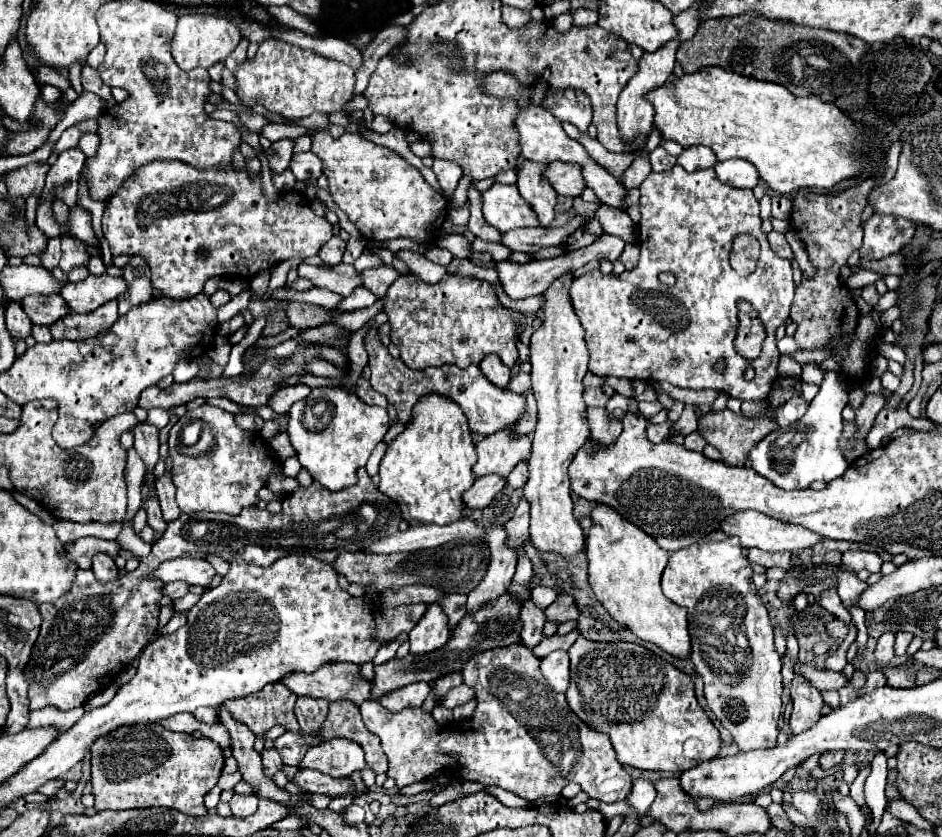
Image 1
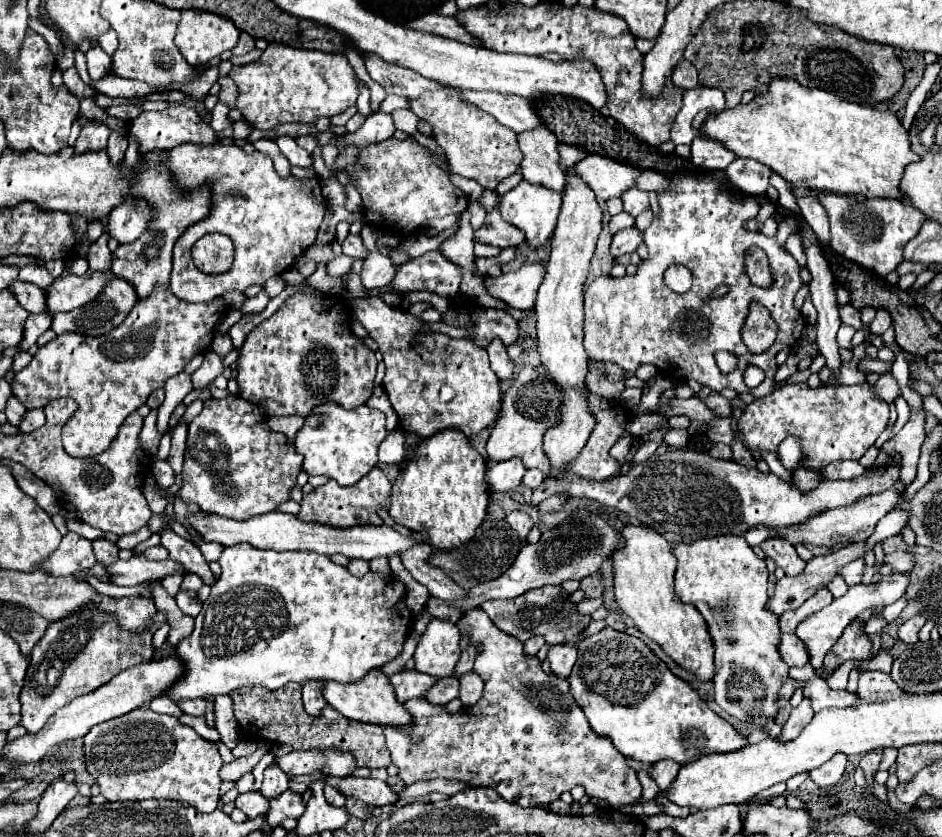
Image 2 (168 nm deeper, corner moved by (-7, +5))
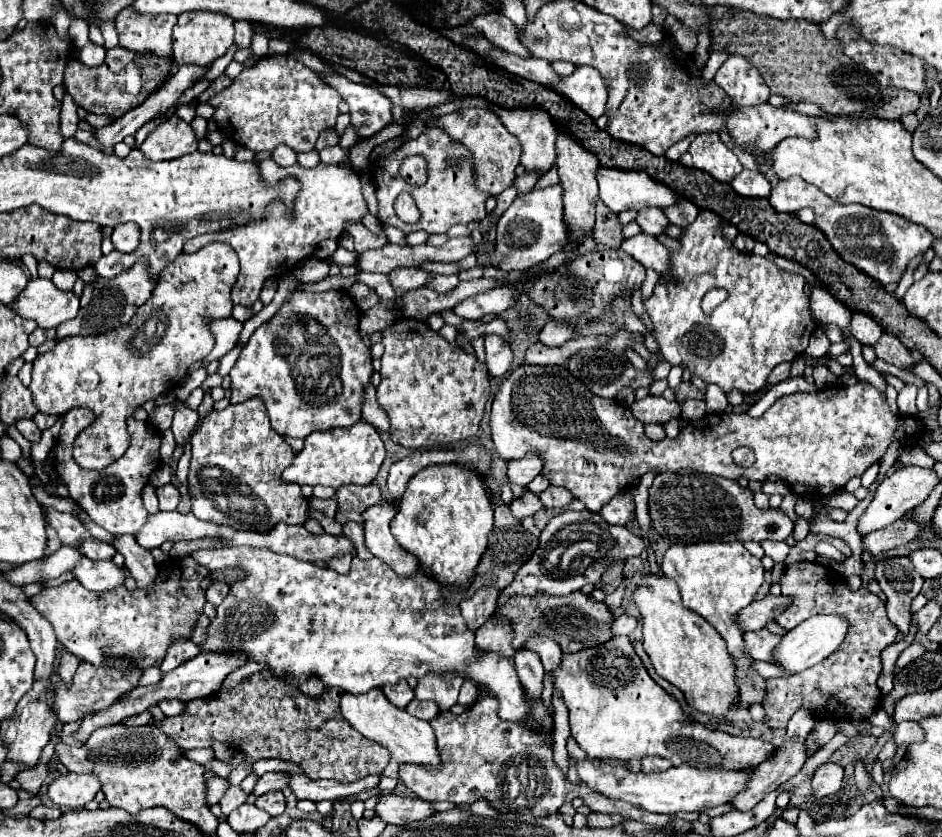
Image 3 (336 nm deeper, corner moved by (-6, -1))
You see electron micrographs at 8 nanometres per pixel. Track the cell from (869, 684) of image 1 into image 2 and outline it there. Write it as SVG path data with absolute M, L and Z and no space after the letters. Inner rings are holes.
M810 665L792 667L790 677L804 683L804 695L810 695L814 711L820 711L824 707L850 707L858 701L858 695L852 691L830 689L826 679L822 679Z

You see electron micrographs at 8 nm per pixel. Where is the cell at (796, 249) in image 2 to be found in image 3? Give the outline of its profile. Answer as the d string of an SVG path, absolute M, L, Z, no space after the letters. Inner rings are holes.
M811 287L811 307L815 313L815 319L825 325L825 323L835 323L841 327L843 333L849 335L849 319L851 311L841 301L835 301L825 289Z

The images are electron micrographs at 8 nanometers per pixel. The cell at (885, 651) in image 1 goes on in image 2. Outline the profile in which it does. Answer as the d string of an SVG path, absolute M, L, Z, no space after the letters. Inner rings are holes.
M916 615L916 617L912 617L912 619L904 621L904 623L900 623L900 627L898 627L898 641L906 643L906 645L918 643L918 631L920 631L920 627L924 623L926 623L926 619L920 617L920 615Z

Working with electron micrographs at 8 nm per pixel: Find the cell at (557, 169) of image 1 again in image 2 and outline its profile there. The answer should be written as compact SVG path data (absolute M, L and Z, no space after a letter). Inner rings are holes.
M588 155L586 159L568 167L566 175L582 179L598 199L610 199L620 197L626 189L634 187L638 171L602 155Z

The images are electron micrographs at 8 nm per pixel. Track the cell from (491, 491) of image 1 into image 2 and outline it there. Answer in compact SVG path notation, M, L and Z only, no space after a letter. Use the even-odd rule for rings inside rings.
M510 459L502 463L492 463L486 471L486 483L490 493L504 493L516 489L522 483L524 465L520 459Z

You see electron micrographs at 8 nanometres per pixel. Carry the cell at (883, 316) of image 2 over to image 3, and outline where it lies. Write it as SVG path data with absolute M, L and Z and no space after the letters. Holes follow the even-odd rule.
M883 333L879 341L877 341L875 349L877 349L877 357L879 359L883 359L887 363L893 363L899 369L911 371L913 365L915 365L915 361L909 355L909 349L897 337L893 337L891 333Z

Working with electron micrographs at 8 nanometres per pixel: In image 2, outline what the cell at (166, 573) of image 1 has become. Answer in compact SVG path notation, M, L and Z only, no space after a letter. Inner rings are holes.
M134 555L128 561L118 559L116 563L108 565L106 571L110 573L110 579L116 585L140 585L144 581L162 581L164 577L174 573L186 575L186 571L182 571L182 567L178 567L178 563L174 563L172 559L148 561L144 555Z

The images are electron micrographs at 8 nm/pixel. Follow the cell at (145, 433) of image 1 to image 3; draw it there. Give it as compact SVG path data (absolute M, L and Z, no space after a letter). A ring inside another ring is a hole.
M175 485L157 487L157 497L159 497L159 509L161 511L175 511L179 501L181 501L181 495L179 495Z

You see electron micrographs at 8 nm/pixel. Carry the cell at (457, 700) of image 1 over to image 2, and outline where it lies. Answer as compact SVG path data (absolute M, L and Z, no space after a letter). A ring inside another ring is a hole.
M456 677L438 679L436 685L426 693L426 699L434 705L446 705L448 701L456 699L460 693L460 681Z

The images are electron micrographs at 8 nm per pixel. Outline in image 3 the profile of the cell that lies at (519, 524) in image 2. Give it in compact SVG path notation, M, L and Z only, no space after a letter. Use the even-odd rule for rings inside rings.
M525 487L525 491L523 491L523 495L517 497L509 507L511 507L513 517L517 517L517 519L523 519L525 515L535 515L537 511L543 509L539 497L537 497L535 493L531 493L527 487Z

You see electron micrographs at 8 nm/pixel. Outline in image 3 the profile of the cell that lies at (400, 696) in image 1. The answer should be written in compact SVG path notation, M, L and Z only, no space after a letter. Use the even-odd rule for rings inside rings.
M399 681L399 683L395 683L395 685L383 685L381 691L385 693L385 697L387 697L393 705L397 705L397 707L401 707L401 709L403 709L411 699L415 699L415 693L413 693L413 689L407 685L407 681Z

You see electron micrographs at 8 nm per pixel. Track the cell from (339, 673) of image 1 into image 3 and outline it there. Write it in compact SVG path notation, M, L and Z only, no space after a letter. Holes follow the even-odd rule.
M369 689L369 693L365 693L365 695L345 693L341 699L341 713L351 723L351 727L357 729L363 737L379 743L381 747L385 747L389 751L391 759L383 771L385 777L399 779L399 767L405 763L429 765L433 769L441 765L437 739L435 739L431 725L423 719L409 715L405 709L399 709L393 703L389 703L389 699L381 693L381 689Z

